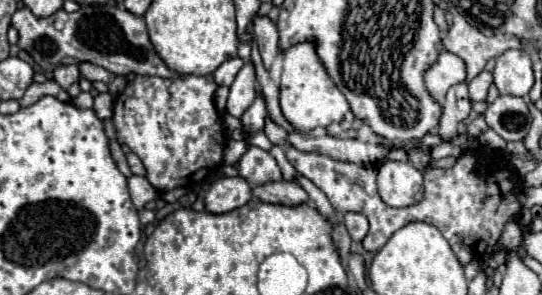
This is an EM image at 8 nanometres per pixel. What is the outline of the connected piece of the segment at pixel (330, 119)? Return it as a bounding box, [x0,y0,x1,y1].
[279,43,349,131]

